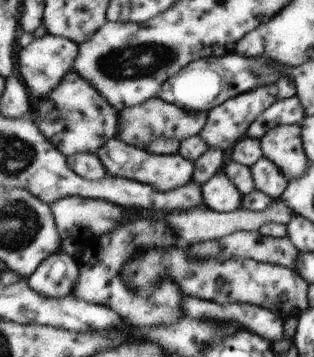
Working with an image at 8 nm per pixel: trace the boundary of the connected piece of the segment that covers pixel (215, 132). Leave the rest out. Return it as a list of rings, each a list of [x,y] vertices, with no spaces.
[[[277,80],[273,86],[257,88],[255,92],[247,92],[243,96],[231,98],[231,100],[223,102],[223,104],[219,104],[207,112],[207,120],[205,120],[205,126],[199,130],[199,138],[205,140],[209,150],[221,150],[223,152],[229,146],[235,146],[247,134],[251,122],[257,120],[269,106],[273,106],[279,100],[287,100],[289,96],[295,96],[295,84]]]

